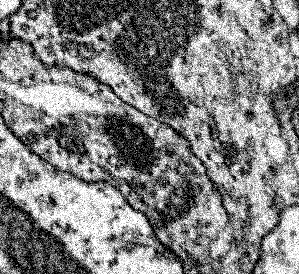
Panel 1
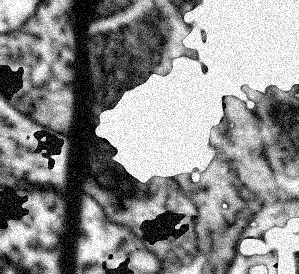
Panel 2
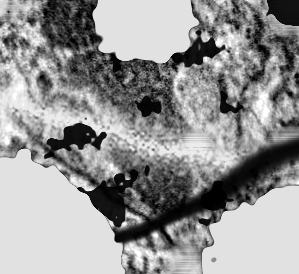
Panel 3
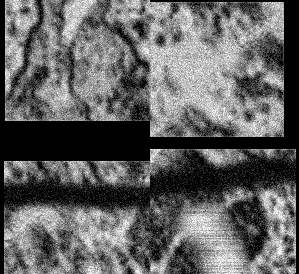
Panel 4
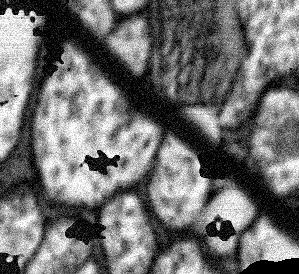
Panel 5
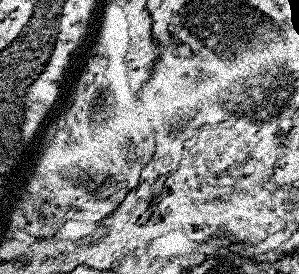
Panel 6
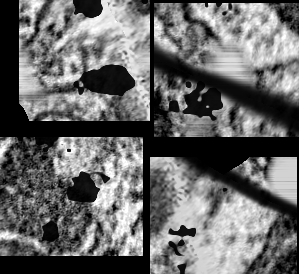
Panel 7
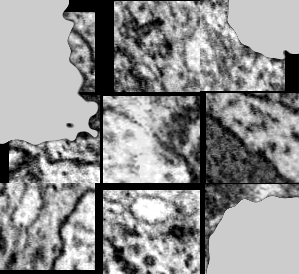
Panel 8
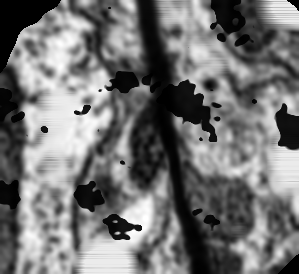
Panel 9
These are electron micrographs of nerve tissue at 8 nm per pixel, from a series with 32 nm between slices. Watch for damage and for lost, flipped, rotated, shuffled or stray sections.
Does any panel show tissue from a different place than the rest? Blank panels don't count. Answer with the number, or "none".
5

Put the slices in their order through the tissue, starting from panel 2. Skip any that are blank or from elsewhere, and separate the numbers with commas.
2, 3, 4, 7, 9, 1, 6, 8

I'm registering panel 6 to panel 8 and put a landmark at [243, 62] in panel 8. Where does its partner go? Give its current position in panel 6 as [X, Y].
[240, 196]

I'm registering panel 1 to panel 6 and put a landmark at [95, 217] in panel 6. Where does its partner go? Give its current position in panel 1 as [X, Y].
[223, 212]

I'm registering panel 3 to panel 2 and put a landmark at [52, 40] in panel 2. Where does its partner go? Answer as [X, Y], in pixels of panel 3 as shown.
[25, 47]

